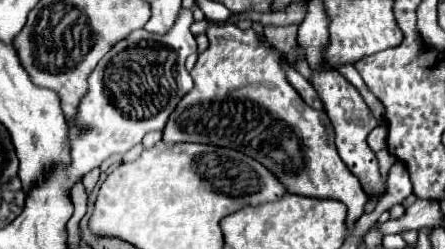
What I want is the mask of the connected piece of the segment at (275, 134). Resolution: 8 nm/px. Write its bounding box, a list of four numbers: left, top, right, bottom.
[162,25,368,229]

